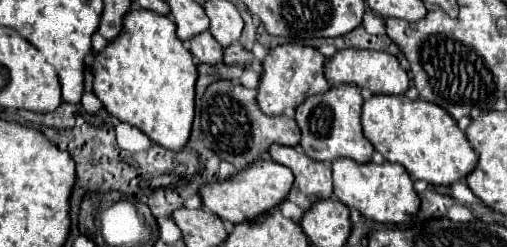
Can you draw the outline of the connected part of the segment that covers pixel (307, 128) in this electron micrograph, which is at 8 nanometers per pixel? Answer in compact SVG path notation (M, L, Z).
M332 86L328 92L320 96L310 96L296 108L296 124L300 126L302 150L318 162L332 162L336 158L352 158L356 162L370 162L372 158L372 144L364 138L360 126L360 110L362 110L362 94L356 86Z

